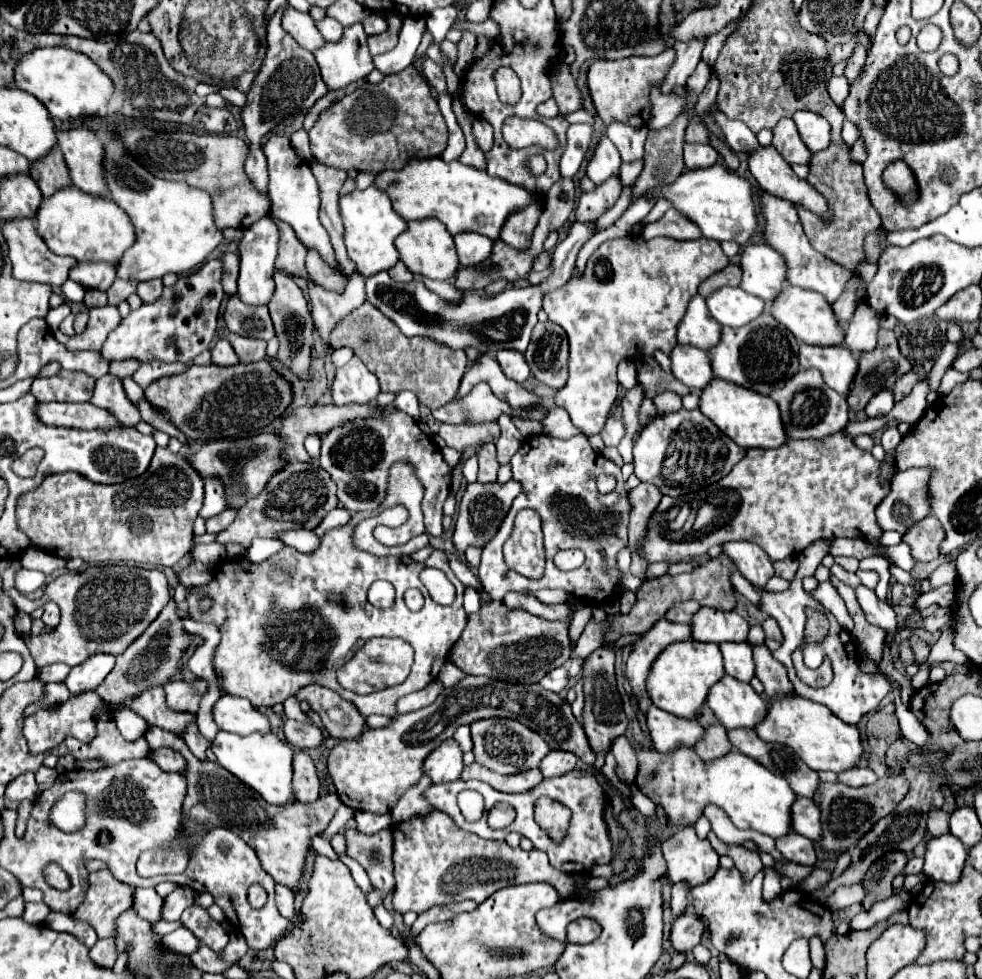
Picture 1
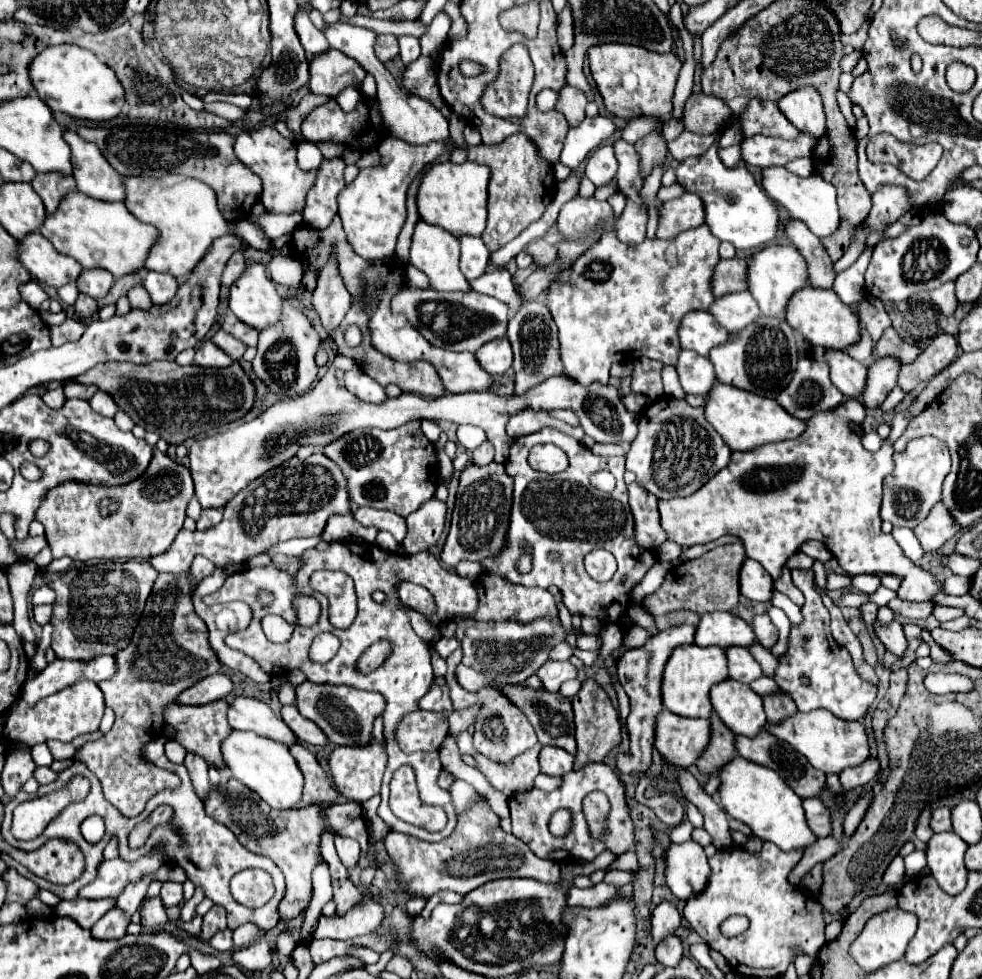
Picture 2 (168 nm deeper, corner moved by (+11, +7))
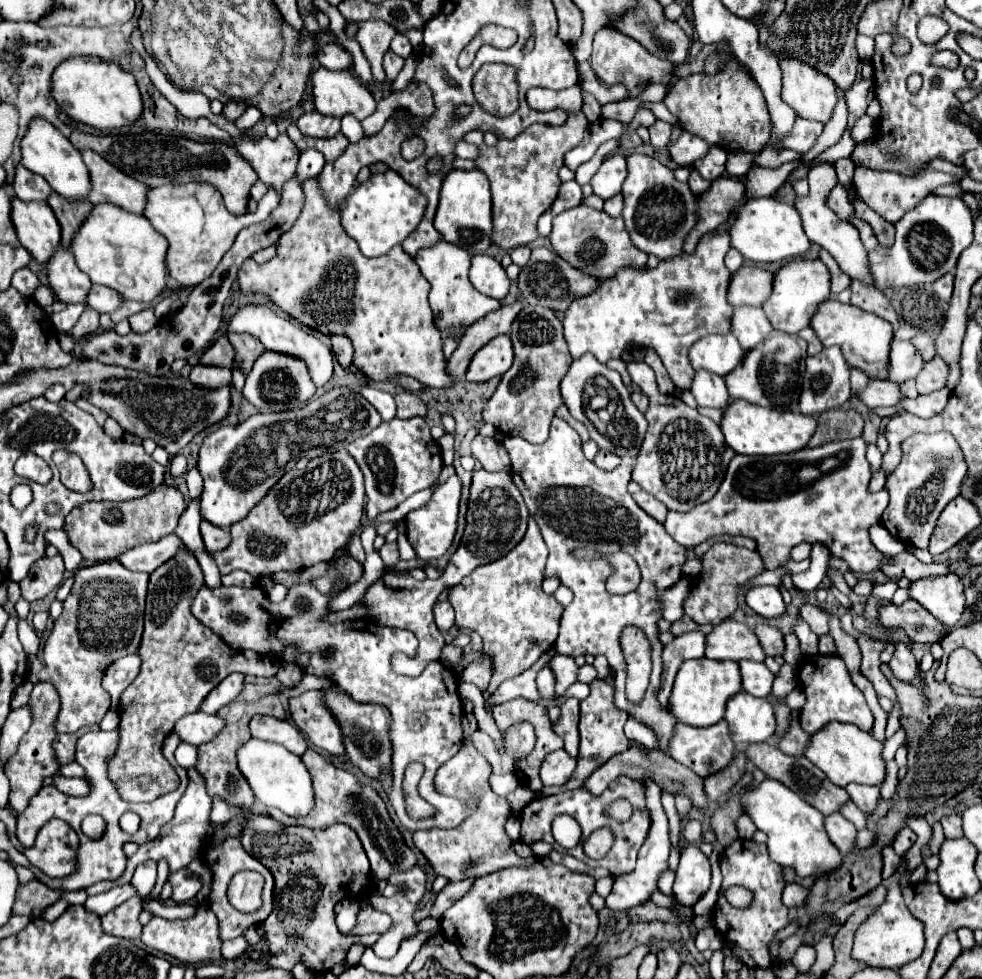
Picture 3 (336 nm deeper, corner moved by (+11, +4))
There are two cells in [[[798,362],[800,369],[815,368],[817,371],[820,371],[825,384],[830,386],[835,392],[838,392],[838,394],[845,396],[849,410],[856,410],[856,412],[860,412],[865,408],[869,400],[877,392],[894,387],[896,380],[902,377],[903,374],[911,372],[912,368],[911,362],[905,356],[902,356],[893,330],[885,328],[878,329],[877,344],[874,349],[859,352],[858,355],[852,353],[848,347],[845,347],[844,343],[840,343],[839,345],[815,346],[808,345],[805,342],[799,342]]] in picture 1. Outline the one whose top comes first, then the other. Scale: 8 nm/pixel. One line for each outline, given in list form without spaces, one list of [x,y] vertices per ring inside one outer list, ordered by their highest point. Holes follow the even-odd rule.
[[[878,329],[877,344],[874,349],[859,352],[857,355],[857,372],[852,380],[851,388],[846,395],[849,410],[860,412],[865,408],[877,392],[894,387],[896,380],[911,372],[912,364],[899,350],[898,341],[893,330]]]
[[[799,342],[798,362],[800,369],[820,371],[825,384],[845,397],[857,372],[857,355],[844,343],[815,346]]]

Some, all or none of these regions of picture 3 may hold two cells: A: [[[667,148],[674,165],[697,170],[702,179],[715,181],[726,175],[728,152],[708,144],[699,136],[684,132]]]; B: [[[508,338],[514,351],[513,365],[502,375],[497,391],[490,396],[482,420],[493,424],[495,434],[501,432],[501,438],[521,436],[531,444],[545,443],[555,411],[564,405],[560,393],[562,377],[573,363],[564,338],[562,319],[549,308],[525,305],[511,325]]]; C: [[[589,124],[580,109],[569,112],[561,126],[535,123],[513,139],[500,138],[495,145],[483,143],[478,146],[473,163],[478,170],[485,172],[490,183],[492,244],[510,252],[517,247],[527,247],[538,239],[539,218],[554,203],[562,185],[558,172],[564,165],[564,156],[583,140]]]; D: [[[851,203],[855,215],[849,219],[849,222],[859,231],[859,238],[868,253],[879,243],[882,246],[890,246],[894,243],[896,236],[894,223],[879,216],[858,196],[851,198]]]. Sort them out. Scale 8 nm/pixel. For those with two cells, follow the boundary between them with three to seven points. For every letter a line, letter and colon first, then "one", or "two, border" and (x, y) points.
A: two, border (711, 145), (708, 151), (697, 159), (691, 167)
B: one
C: one
D: two, border (855, 215), (860, 217), (871, 228), (879, 242)

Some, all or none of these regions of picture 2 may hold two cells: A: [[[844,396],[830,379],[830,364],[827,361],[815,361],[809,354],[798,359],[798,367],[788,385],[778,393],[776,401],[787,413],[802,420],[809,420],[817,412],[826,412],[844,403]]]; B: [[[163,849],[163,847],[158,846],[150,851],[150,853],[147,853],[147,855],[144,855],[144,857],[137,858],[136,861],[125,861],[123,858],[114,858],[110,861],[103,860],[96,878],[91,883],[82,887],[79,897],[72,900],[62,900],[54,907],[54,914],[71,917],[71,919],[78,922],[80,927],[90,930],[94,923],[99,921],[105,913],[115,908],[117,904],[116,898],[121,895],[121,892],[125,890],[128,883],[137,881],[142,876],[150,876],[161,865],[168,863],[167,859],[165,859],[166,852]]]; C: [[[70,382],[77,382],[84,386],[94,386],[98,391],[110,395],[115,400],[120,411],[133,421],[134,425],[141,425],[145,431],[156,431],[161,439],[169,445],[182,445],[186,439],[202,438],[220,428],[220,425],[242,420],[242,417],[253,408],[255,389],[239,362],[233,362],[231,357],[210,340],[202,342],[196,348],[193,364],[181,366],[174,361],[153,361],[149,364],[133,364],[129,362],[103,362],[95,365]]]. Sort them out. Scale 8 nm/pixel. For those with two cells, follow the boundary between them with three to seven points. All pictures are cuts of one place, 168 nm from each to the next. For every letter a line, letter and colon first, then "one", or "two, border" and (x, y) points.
A: one
B: two, border (79, 897), (90, 899), (115, 898)
C: two, border (234, 362), (224, 367), (206, 367), (193, 364)

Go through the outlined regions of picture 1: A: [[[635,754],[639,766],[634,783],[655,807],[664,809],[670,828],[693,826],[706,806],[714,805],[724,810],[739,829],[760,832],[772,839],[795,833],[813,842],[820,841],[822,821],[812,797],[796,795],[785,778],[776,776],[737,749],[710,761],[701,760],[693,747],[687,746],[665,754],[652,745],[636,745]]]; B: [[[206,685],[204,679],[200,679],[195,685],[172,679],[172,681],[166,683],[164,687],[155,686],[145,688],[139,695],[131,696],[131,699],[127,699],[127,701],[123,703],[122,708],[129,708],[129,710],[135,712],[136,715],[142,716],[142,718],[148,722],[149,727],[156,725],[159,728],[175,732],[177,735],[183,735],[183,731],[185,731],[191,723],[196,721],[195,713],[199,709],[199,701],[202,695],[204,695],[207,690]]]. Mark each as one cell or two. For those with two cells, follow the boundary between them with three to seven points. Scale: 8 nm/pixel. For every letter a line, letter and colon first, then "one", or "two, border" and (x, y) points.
A: two, border (797, 795), (790, 806), (791, 832)
B: two, border (163, 687), (164, 700), (170, 708), (194, 713)

